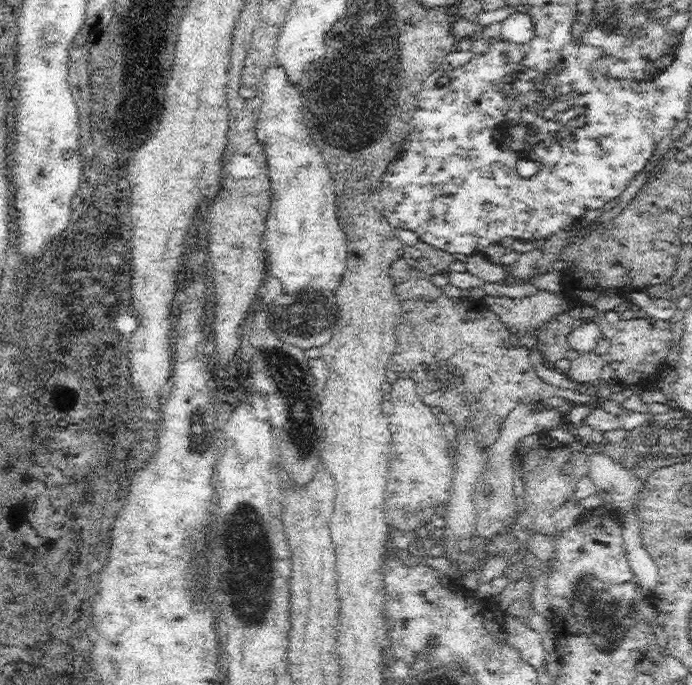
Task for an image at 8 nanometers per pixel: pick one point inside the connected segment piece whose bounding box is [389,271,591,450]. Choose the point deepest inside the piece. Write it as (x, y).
(451, 346)

